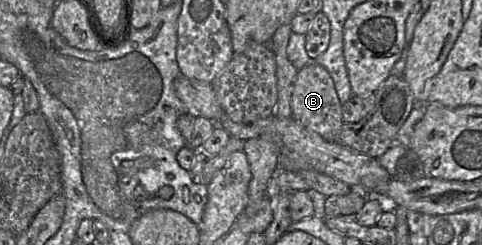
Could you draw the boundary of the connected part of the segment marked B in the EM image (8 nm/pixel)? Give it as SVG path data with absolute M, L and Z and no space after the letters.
M311 62L298 71L291 95L292 118L310 131L329 142L338 142L343 127L342 103L338 98L329 72L321 65Z

